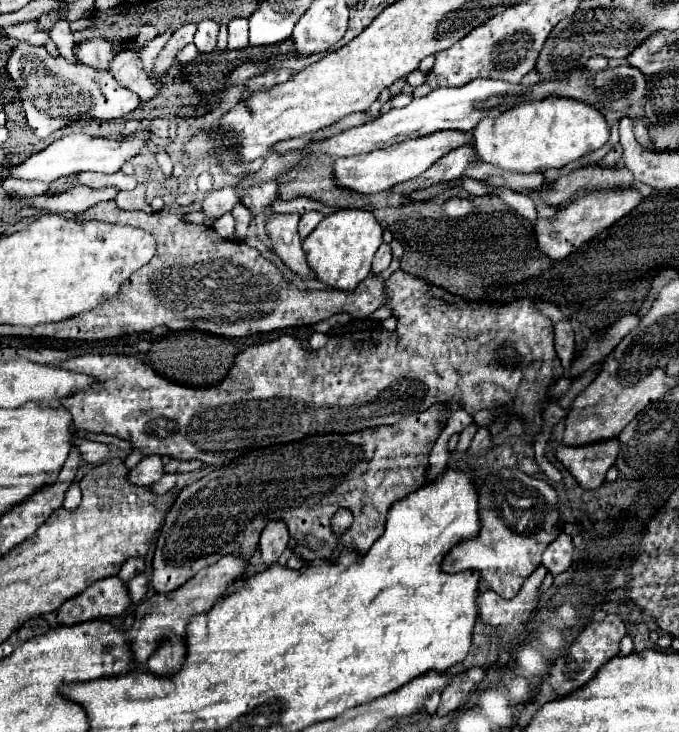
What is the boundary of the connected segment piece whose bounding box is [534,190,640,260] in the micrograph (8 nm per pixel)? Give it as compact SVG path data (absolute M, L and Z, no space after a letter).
M612 190L612 192L592 192L584 194L572 204L558 210L558 214L552 220L538 218L534 224L536 242L542 254L546 254L552 260L564 260L568 254L572 254L578 248L578 242L588 242L602 230L610 228L614 222L618 222L622 216L626 216L632 208L640 204L640 194L634 190Z

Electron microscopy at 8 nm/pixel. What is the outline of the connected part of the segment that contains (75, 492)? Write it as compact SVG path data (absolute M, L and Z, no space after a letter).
M71 484L65 494L63 507L68 510L75 510L80 505L81 500L82 500L82 493L79 485Z

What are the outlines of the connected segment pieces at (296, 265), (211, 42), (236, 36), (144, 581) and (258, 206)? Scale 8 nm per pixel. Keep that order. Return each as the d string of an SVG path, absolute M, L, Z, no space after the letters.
M270 214L266 222L266 234L272 240L274 252L290 270L294 270L302 278L314 278L302 250L302 240L296 230L298 220L300 214Z
M204 20L198 24L196 36L194 36L194 44L198 48L198 52L208 54L216 50L216 40L218 40L218 24L212 20Z
M248 18L230 20L228 32L228 46L248 46Z
M138 574L136 578L132 578L128 582L128 592L130 592L132 602L140 602L144 598L144 594L148 592L148 578L146 578L146 574Z
M268 180L268 184L260 184L260 188L248 188L248 192L244 192L242 204L250 210L262 212L268 210L276 198L278 198L278 182Z

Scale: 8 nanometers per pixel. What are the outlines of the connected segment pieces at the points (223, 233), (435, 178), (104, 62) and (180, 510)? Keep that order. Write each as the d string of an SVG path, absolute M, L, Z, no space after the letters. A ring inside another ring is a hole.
M224 214L222 218L218 218L212 228L216 230L216 234L220 238L228 238L234 232L234 218L232 218L232 214Z
M464 144L452 152L448 152L448 156L442 156L436 164L432 164L432 168L428 168L424 172L424 176L416 176L412 180L406 180L404 184L394 186L392 190L396 194L402 196L410 196L414 190L422 190L422 188L430 188L436 186L440 182L448 182L454 178L460 178L464 168L470 164L472 156L474 156L474 148L470 144Z
M88 38L74 44L74 56L82 64L98 70L108 70L110 60L114 58L114 46L104 38Z
M434 404L426 412L408 416L394 426L378 426L354 434L310 436L300 442L276 446L256 456L238 458L236 464L232 462L206 474L198 482L182 488L170 512L166 514L152 562L152 588L164 594L172 592L202 568L216 564L226 554L234 554L236 548L242 548L244 556L250 558L258 546L260 532L270 520L282 520L288 526L288 546L304 562L332 560L336 556L336 548L352 548L358 554L368 552L368 548L384 534L390 506L428 482L428 454L442 432L442 424L444 414L438 410L438 404ZM340 508L348 508L354 514L354 522L344 536L336 538L330 528L330 518Z

